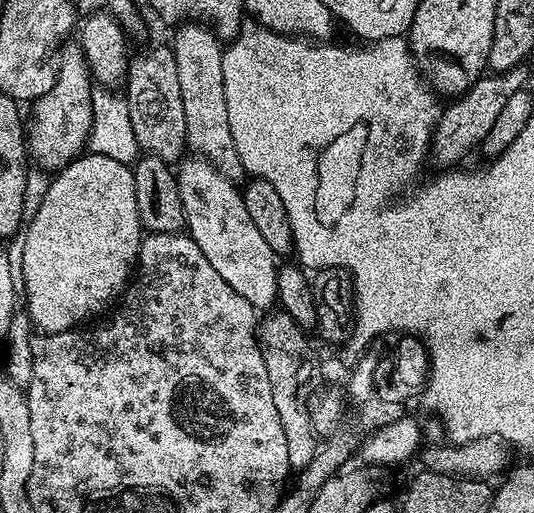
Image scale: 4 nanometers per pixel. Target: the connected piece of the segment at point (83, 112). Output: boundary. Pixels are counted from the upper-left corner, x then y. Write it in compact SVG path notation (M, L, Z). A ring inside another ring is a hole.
M66 43L59 52L59 73L55 86L37 100L32 101L33 121L27 124L27 152L37 159L41 170L60 170L86 151L89 135L93 133L94 81L85 55L76 43Z

